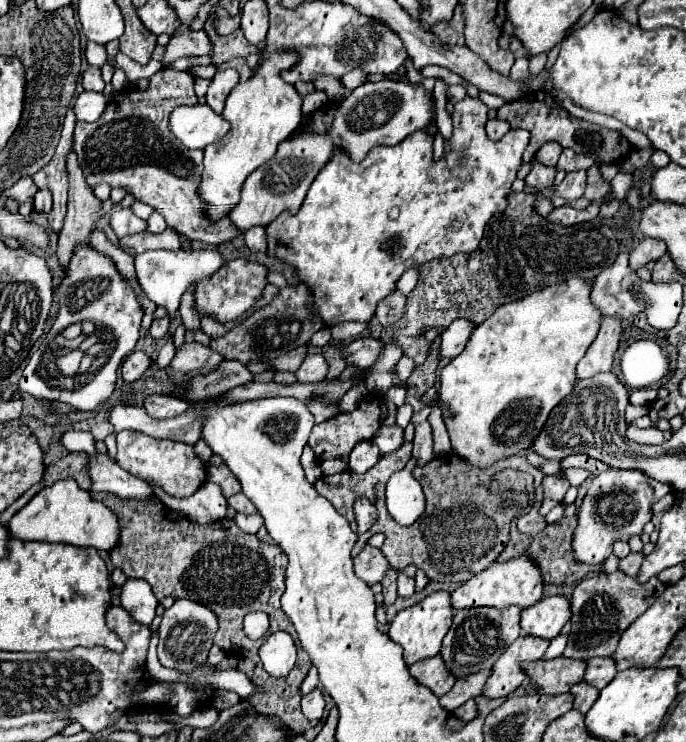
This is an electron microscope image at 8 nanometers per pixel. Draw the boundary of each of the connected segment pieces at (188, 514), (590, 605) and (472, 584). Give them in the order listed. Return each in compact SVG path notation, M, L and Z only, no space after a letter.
M209 480L205 484L201 484L201 488L189 498L171 497L162 488L151 482L149 482L149 486L153 488L153 494L165 506L191 522L209 524L209 522L219 522L227 516L227 502L221 494L221 488Z
M621 570L613 574L599 574L593 578L583 578L575 586L575 592L571 598L571 612L573 612L571 632L569 632L569 642L567 642L563 656L573 658L573 660L611 656L617 648L621 634L627 630L627 626L639 614L643 614L663 590L665 586L657 578L651 578L647 584L639 584L635 576L627 576Z
M519 556L519 558L509 560L509 562L501 562L501 564L493 562L487 570L475 574L471 580L461 584L455 592L451 592L451 606L455 610L475 608L475 606L529 608L535 602L539 602L541 596L543 596L543 578L539 574L539 568L527 556Z

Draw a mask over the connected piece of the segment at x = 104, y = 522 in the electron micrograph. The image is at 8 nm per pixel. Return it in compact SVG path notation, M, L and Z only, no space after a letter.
M59 480L51 488L43 488L9 520L7 530L11 532L11 538L67 542L79 548L97 548L107 552L119 542L117 516L105 504L91 500L89 492L81 490L75 480Z

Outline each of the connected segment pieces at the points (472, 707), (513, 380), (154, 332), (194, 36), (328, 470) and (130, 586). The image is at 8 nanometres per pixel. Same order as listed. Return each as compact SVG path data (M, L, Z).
M467 700L463 706L459 706L455 712L453 712L459 720L465 720L465 722L469 722L469 720L473 720L479 712L477 712L477 704L475 704L475 700Z
M569 278L565 282L557 282L553 286L547 286L539 292L533 292L521 300L515 300L515 302L507 302L503 306L499 306L493 316L489 316L483 324L479 324L465 350L453 358L443 370L441 370L441 390L439 390L439 398L443 400L443 420L447 424L447 430L449 430L449 436L451 436L451 444L453 444L453 450L455 454L461 454L469 464L477 464L477 466L487 466L495 460L501 460L501 458L507 458L507 456L513 456L513 454L519 454L519 452L527 452L531 448L531 442L535 440L535 434L543 428L549 412L573 390L573 384L575 384L575 366L577 362L585 356L587 348L591 346L591 342L595 340L597 332L599 332L599 326L601 326L601 312L599 308L595 308L595 304L591 304L591 284L587 284L587 280L583 278Z
M165 316L165 318L155 318L149 332L151 332L151 336L153 336L155 340L159 340L159 338L163 338L163 336L167 334L167 328L169 328L169 318L167 318L167 316Z
M203 30L175 34L175 36L171 36L171 40L169 40L167 48L165 48L161 64L169 66L177 58L203 56L203 54L209 54L209 50L211 50L211 40L207 38L207 34Z
M325 460L321 464L321 468L323 468L323 474L329 476L329 474L339 474L339 472L347 470L347 464L343 460Z
M127 580L121 588L121 606L139 624L151 624L155 618L157 598L143 580Z

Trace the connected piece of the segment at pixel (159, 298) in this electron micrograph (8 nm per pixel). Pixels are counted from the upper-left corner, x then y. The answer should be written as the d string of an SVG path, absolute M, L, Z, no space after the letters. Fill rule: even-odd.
M149 250L135 256L135 274L139 280L139 286L143 288L145 296L153 300L157 306L167 308L169 318L177 316L179 300L183 292L197 280L215 274L223 266L223 258L215 250Z

